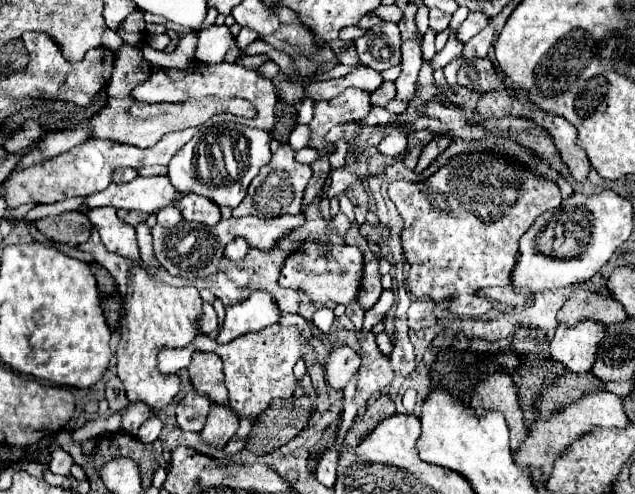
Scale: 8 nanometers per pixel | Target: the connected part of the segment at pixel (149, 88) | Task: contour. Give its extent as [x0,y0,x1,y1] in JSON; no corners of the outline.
[134,60,278,132]

